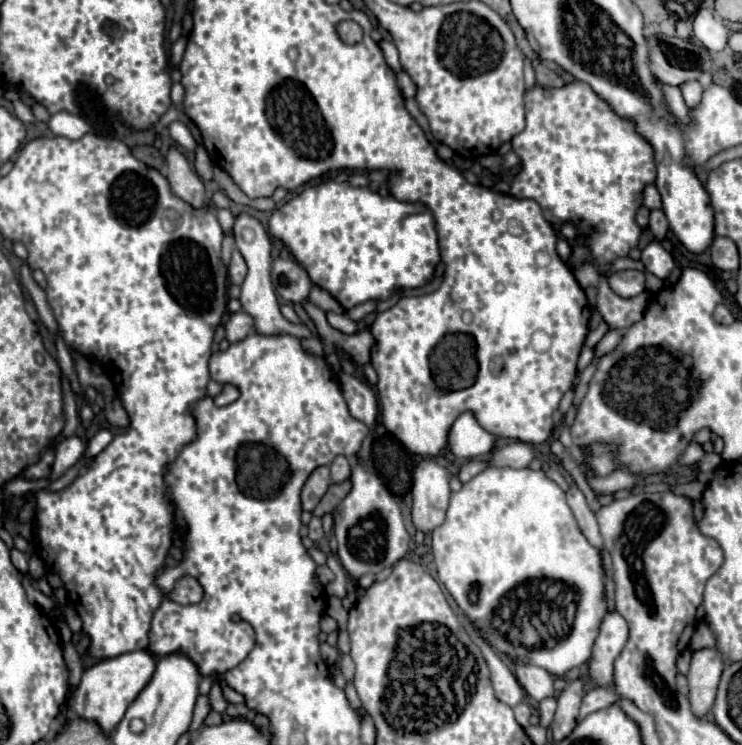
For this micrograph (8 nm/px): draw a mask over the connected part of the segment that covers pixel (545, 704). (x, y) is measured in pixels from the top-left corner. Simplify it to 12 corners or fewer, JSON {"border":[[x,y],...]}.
{"border":[[556,698],[540,702],[540,724],[546,728],[556,710]]}

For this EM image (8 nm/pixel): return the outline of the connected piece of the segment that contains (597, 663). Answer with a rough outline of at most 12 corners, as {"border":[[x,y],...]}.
{"border":[[608,612],[592,648],[588,676],[612,684],[612,662],[628,640],[628,624]]}

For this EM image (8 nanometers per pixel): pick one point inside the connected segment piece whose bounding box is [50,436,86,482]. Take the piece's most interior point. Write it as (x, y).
(69, 451)

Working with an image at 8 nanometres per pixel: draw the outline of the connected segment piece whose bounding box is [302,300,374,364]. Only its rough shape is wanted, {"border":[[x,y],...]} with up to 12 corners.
{"border":[[304,300],[318,334],[350,354],[356,364],[370,362],[374,340],[368,330],[346,336],[326,322],[318,306]]}

